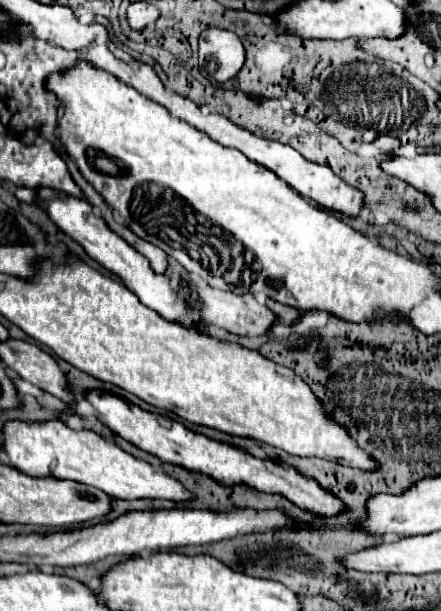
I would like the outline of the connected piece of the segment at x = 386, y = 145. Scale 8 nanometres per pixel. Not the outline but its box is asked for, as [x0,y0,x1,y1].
[374,135,401,153]

